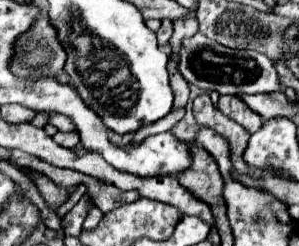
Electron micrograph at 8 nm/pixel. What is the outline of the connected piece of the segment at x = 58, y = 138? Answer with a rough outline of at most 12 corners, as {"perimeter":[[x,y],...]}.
{"perimeter":[[78,133],[54,135],[54,141],[66,149],[74,149],[80,143]]}

